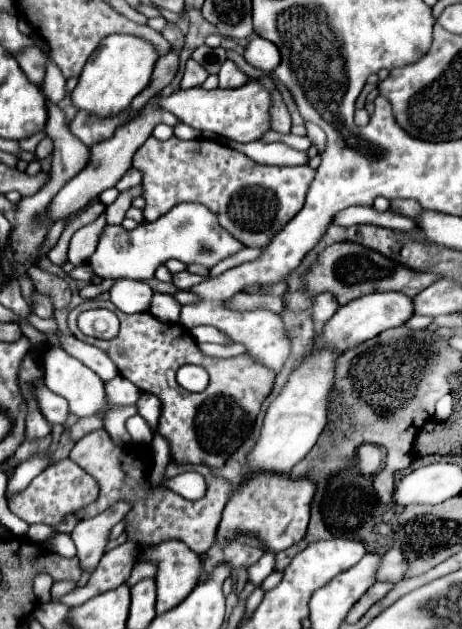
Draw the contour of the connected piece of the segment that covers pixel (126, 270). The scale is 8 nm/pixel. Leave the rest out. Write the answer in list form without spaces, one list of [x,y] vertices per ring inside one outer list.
[[[179,203],[155,223],[141,223],[133,231],[125,231],[121,225],[107,225],[97,251],[93,253],[93,257],[89,257],[87,263],[93,267],[95,275],[103,279],[125,277],[147,281],[153,277],[157,267],[169,259],[179,259],[185,265],[201,263],[209,269],[221,259],[231,257],[239,249],[243,249],[243,245],[217,223],[217,215],[211,213],[205,205]]]

